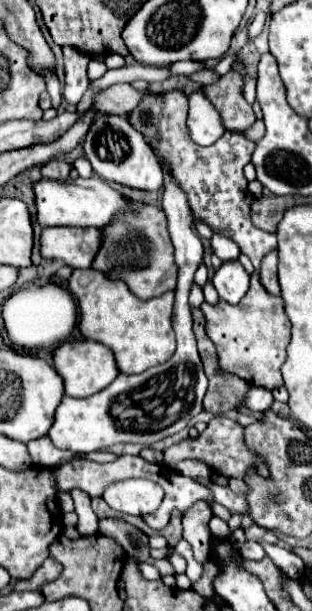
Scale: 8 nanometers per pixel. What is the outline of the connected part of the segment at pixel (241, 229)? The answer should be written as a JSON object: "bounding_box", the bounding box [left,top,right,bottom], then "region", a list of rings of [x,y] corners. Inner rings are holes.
{"bounding_box":[127,85,277,269],"region":[[[177,85],[157,93],[155,97],[145,95],[143,101],[127,115],[127,119],[145,137],[153,153],[167,165],[173,183],[187,195],[193,221],[201,219],[213,229],[213,233],[233,239],[241,253],[245,253],[255,269],[259,269],[263,257],[277,247],[277,239],[273,233],[261,231],[251,223],[251,203],[255,197],[247,189],[243,167],[251,161],[257,143],[247,139],[241,131],[225,131],[225,135],[211,147],[199,147],[189,137],[185,123],[187,109],[187,93]]]}

